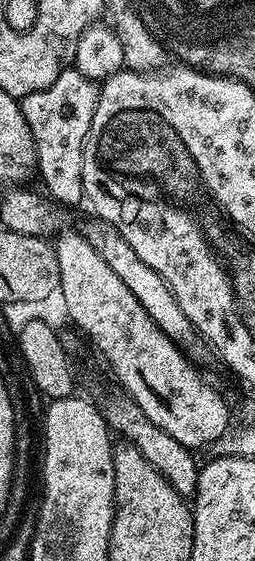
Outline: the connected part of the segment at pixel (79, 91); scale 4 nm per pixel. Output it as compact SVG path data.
M70 67L59 75L59 79L55 79L55 83L51 83L51 87L20 98L23 119L27 119L27 127L31 127L35 143L36 176L41 176L48 200L58 206L82 204L85 196L83 147L87 131L91 131L91 119L100 94L98 82L87 79L87 75Z

